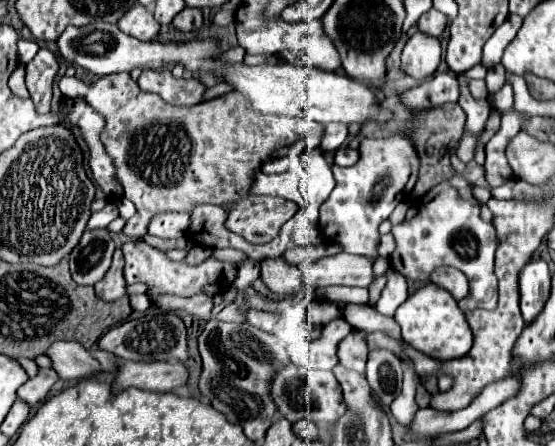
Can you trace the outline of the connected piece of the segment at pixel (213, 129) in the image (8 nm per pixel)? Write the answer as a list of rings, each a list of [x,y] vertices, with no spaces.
[[[115,73],[97,79],[85,99],[105,119],[105,127],[99,139],[103,141],[107,155],[115,161],[115,179],[119,179],[119,183],[123,185],[123,195],[133,197],[131,201],[137,207],[137,213],[127,221],[123,229],[123,233],[131,239],[141,239],[143,235],[147,235],[149,221],[157,213],[191,213],[195,205],[215,203],[231,207],[227,219],[227,227],[231,231],[243,235],[249,243],[269,243],[279,235],[281,225],[295,215],[297,205],[281,197],[249,195],[255,167],[259,167],[267,159],[276,158],[275,155],[287,157],[290,146],[299,139],[303,139],[307,147],[319,147],[323,139],[323,125],[297,117],[255,113],[253,109],[249,109],[249,105],[243,103],[243,97],[235,91],[191,107],[169,105],[159,95],[141,91],[139,85],[129,77],[129,73]]]

